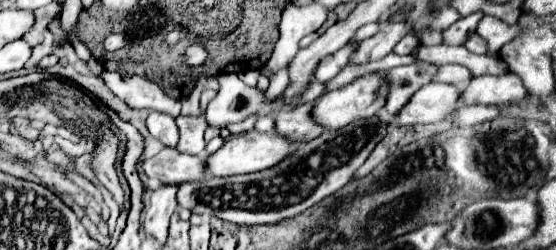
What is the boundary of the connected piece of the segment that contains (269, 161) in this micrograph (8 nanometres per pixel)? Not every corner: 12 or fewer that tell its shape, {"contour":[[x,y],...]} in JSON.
{"contour":[[279,134],[229,138],[207,156],[209,176],[265,170],[295,146]]}

